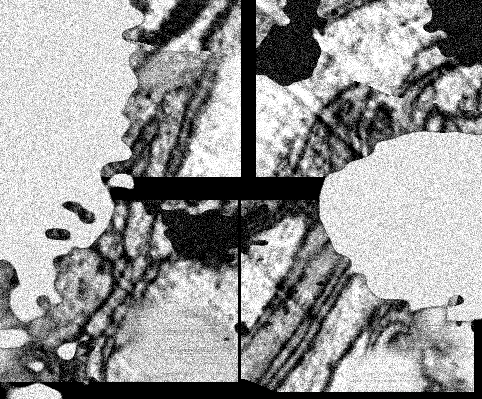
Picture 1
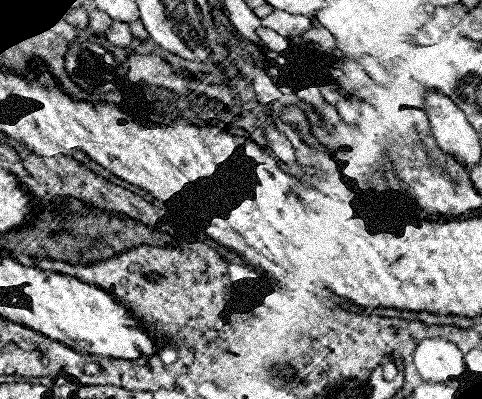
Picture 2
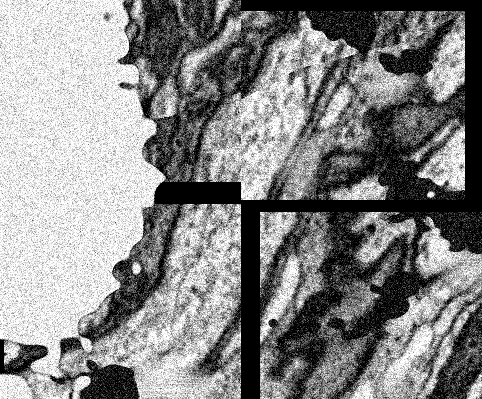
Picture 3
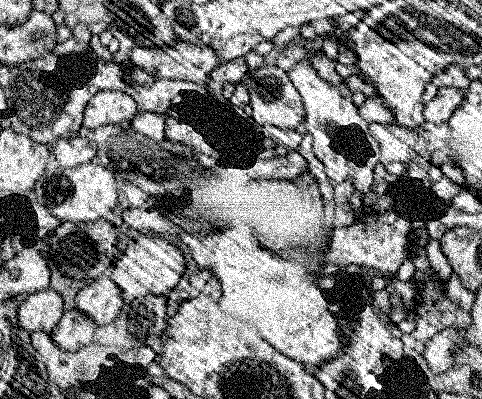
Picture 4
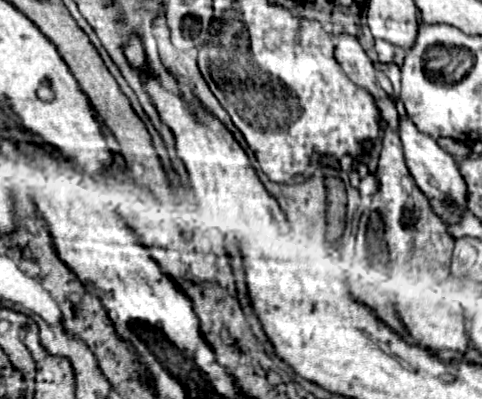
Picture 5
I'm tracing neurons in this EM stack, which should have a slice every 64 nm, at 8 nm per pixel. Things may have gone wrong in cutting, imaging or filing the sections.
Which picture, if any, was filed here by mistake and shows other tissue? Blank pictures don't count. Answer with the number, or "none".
4

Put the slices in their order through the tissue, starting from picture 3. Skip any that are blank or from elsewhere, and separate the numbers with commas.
3, 2, 1, 5

